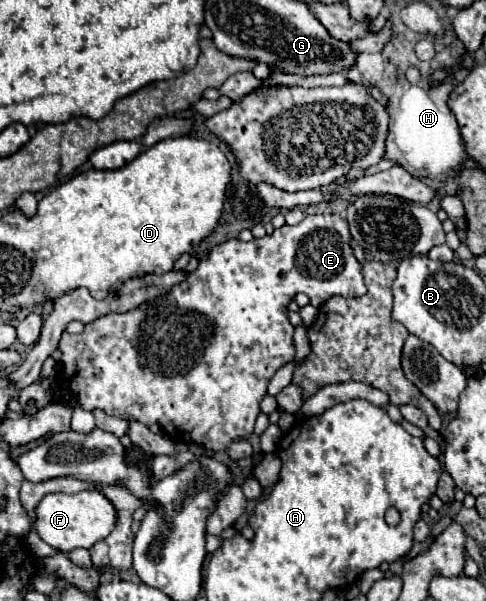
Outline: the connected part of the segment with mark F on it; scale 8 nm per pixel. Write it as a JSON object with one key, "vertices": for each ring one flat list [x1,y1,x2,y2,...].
{"vertices":[[82,490,78,494,48,494,36,506,34,528,38,536,60,552,72,552,76,548,92,548,98,540,104,540,116,524,116,510,110,500,98,490]]}

